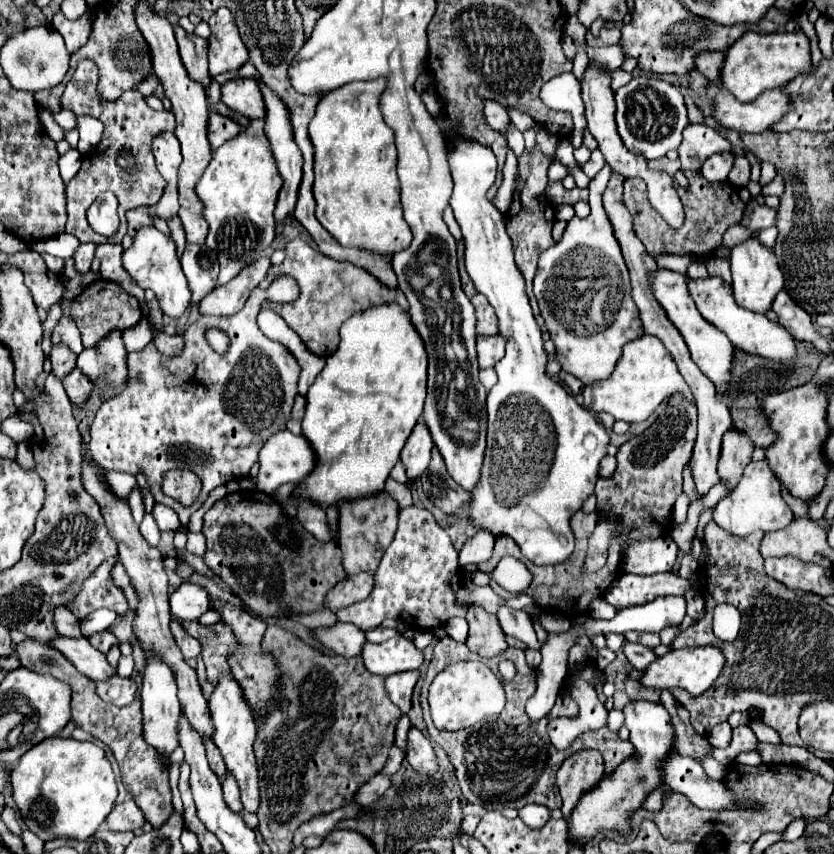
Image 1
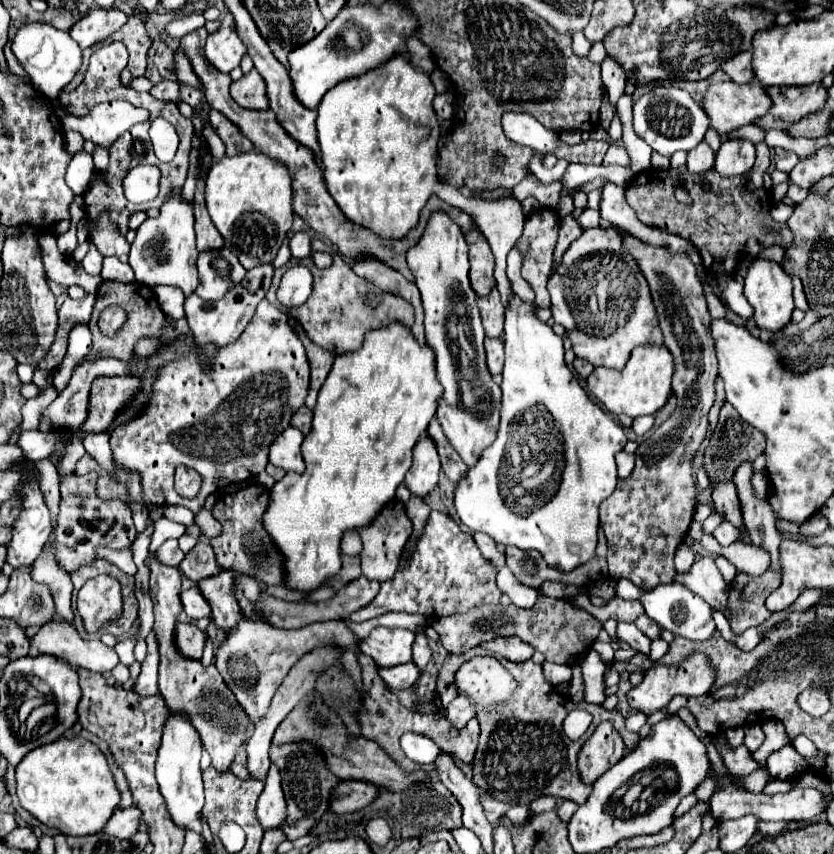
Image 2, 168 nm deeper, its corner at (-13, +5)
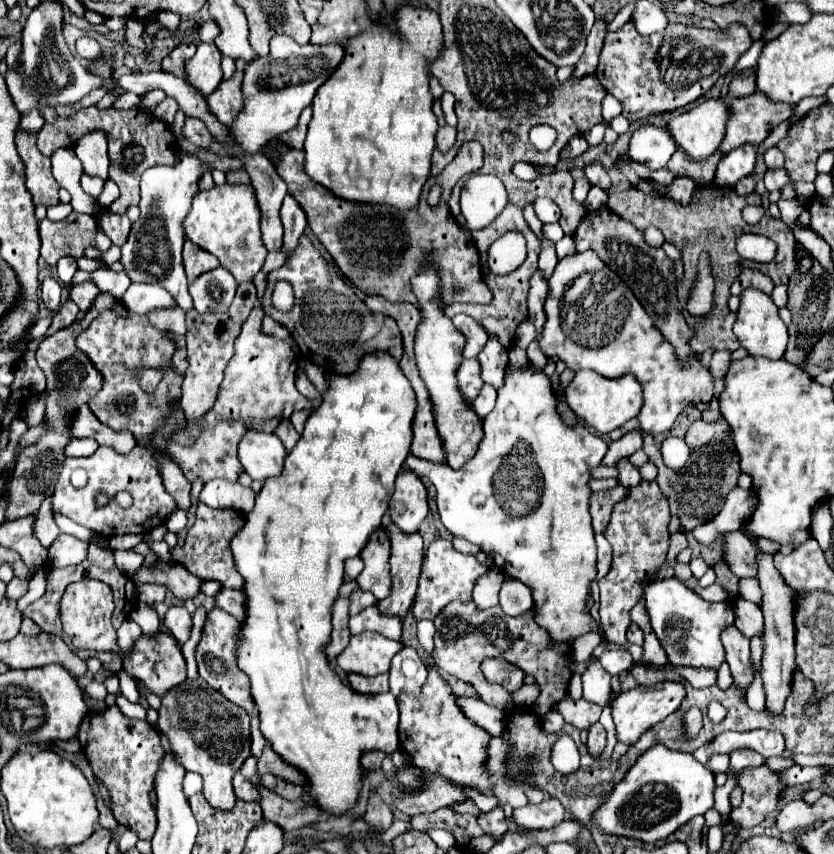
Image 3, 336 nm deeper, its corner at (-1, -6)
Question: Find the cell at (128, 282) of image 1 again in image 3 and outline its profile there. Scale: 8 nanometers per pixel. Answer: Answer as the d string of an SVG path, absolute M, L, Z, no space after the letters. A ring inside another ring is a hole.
M73 211L63 221L51 223L43 219L39 223L41 233L41 257L55 267L55 263L63 255L71 255L75 259L83 257L83 249L95 243L97 221L93 215Z

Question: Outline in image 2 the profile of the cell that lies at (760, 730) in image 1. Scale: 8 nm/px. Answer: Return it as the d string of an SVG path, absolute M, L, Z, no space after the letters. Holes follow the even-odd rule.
M797 736L797 738L793 740L793 748L795 748L803 758L807 758L807 760L811 760L811 758L817 756L817 748L815 748L813 742L809 742L805 736Z

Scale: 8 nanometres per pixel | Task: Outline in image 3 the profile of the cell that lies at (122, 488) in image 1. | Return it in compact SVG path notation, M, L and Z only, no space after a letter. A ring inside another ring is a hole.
M71 439L63 447L63 455L65 457L87 457L87 455L93 455L97 447L99 445L93 439Z

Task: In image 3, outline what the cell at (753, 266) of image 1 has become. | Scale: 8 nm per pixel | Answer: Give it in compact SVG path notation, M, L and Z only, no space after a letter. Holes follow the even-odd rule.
M745 289L741 293L741 305L737 311L737 321L733 327L741 347L749 351L749 355L763 355L769 359L781 359L787 347L787 325L779 317L779 309L773 299L759 289Z

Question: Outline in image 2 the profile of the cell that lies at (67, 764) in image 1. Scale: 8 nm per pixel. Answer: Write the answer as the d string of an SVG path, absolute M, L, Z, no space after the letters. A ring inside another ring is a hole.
M81 736L59 738L31 750L15 770L21 806L41 824L57 828L65 836L99 834L119 804L119 792L105 754Z

